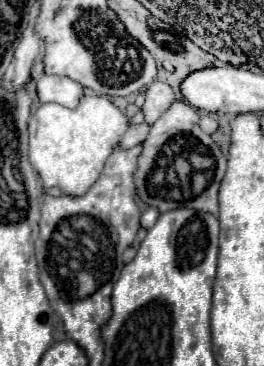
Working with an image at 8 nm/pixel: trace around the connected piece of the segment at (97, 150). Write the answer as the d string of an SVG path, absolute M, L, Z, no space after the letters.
M82 95L76 109L42 103L28 121L30 163L44 187L58 187L66 195L84 195L100 177L112 147L128 129L128 117L102 95Z

